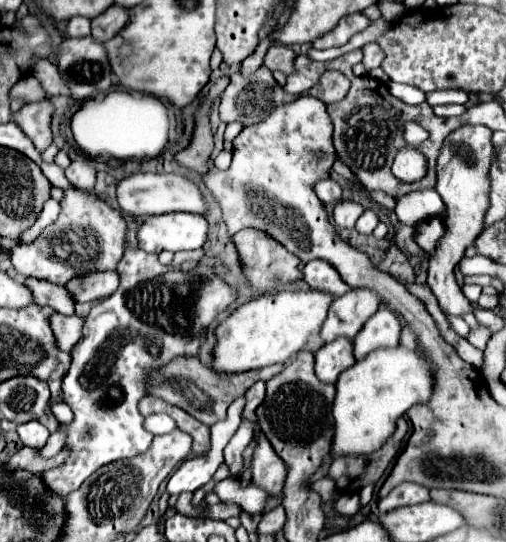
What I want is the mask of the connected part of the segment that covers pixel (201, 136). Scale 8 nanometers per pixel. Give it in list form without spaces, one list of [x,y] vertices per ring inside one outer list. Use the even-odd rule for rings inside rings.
[[[222,75],[212,83],[206,99],[202,99],[202,103],[194,115],[194,133],[192,133],[190,145],[186,149],[174,153],[174,161],[180,167],[192,169],[202,177],[210,171],[208,161],[210,161],[212,149],[214,149],[212,127],[210,127],[210,109],[212,109],[214,101],[218,99],[218,95],[226,89],[226,85],[228,85],[228,75]]]

